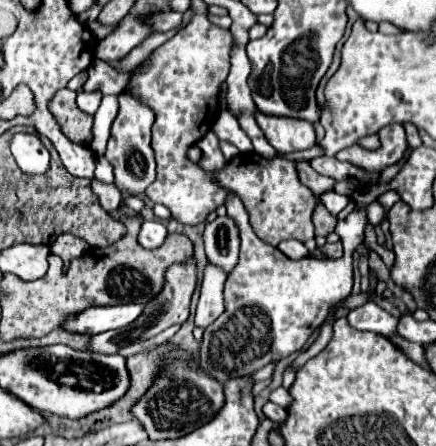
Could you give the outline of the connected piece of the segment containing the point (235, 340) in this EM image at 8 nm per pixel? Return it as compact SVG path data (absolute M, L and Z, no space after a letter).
M231 192L227 196L227 214L235 218L241 230L241 252L225 284L225 312L205 328L199 348L199 364L223 384L231 378L251 376L263 366L299 352L309 336L323 326L331 310L351 294L353 286L351 256L291 260L257 238L241 200Z

